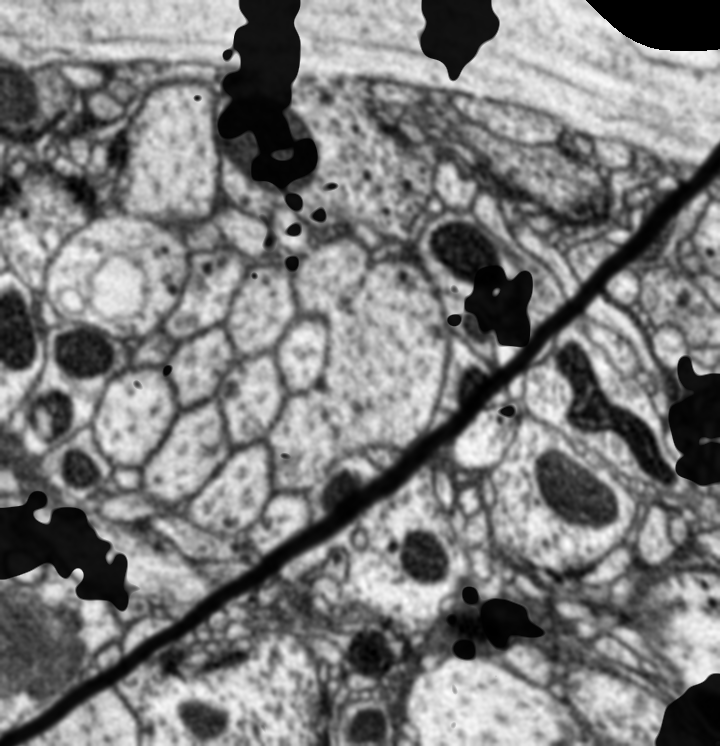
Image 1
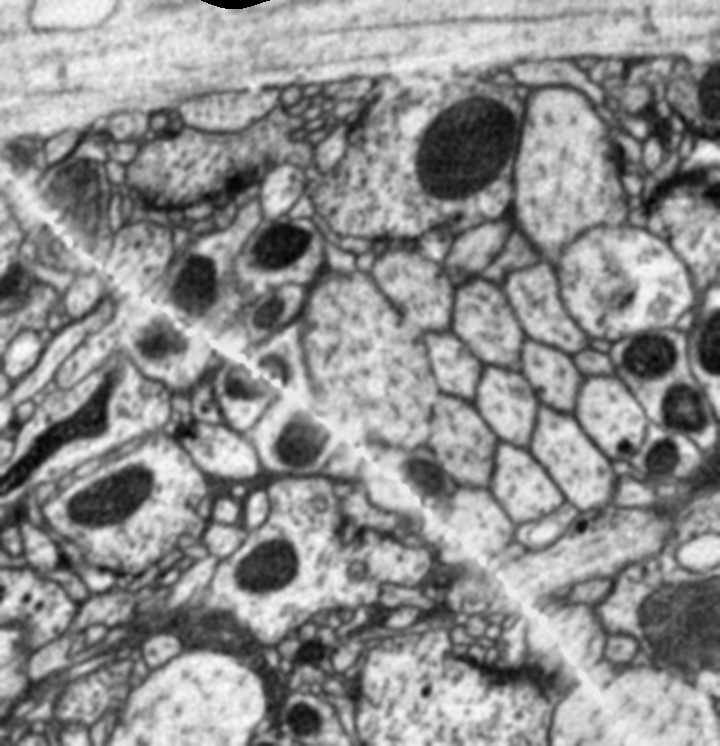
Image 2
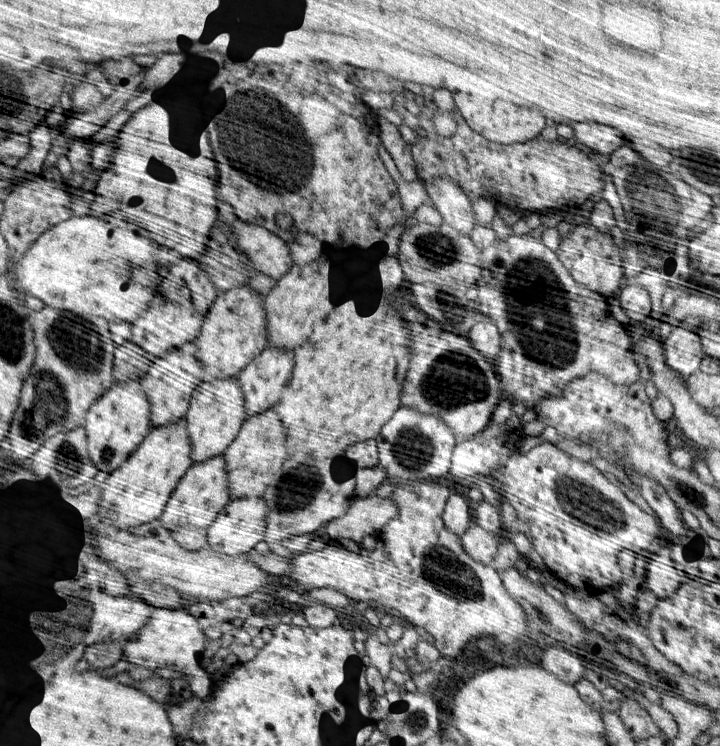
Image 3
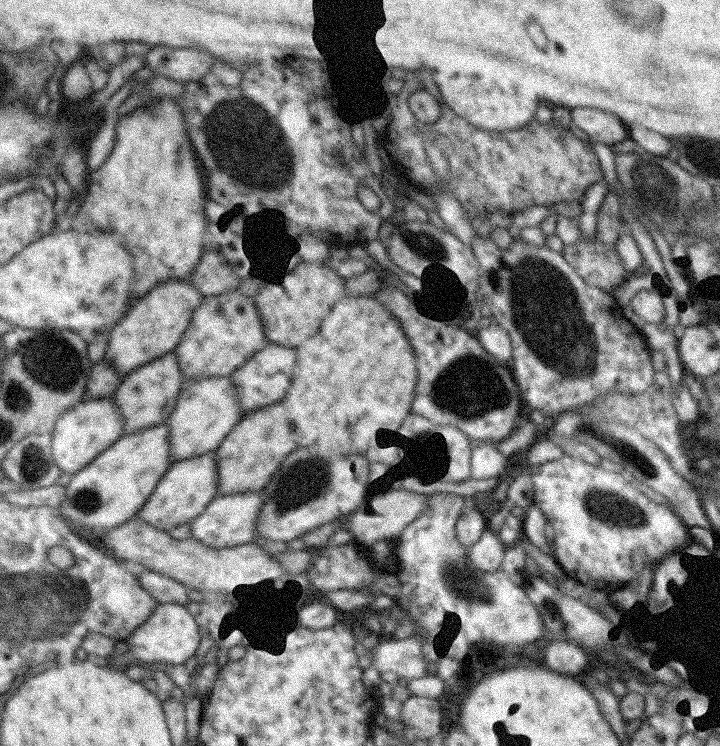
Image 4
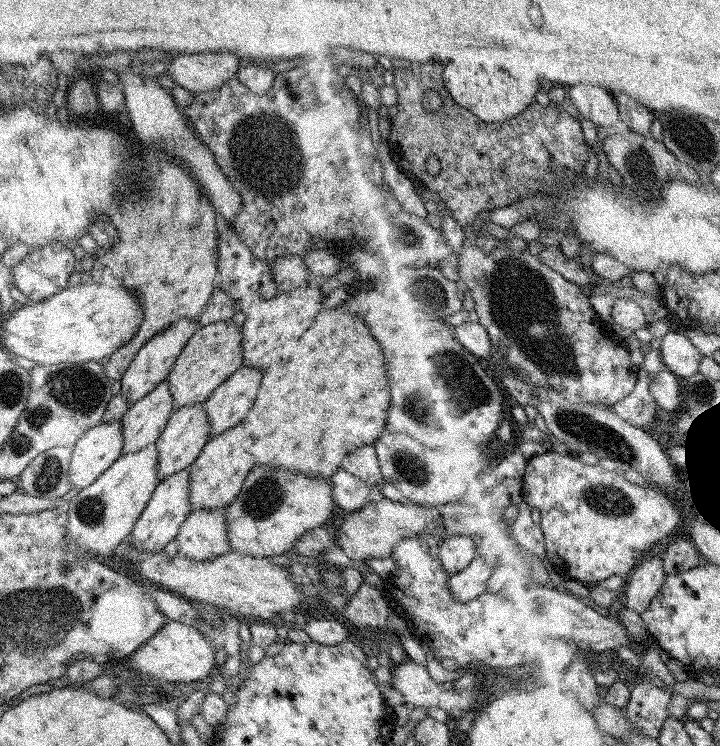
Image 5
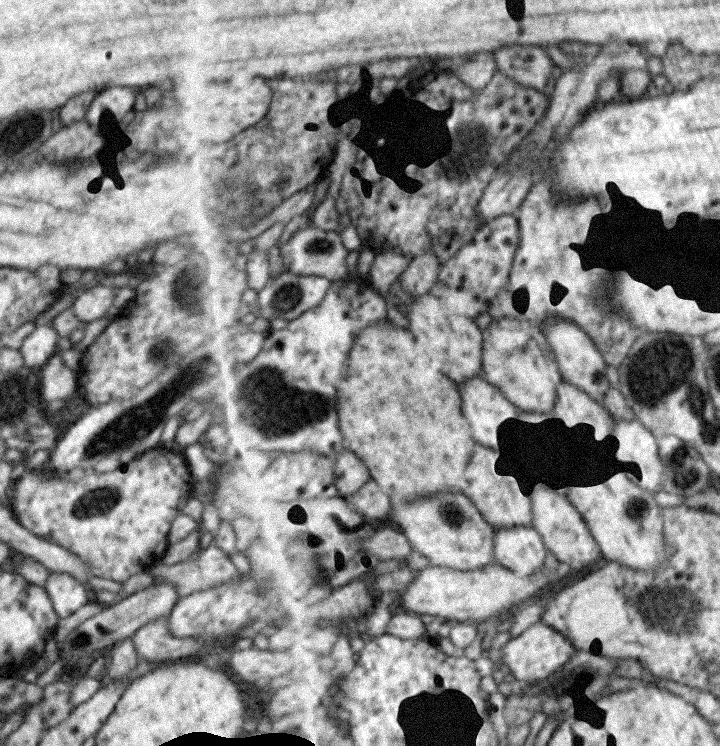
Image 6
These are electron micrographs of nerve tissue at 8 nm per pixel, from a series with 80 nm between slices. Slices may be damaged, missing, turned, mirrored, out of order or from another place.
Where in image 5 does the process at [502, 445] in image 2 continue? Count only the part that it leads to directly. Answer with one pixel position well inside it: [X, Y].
[170, 507]

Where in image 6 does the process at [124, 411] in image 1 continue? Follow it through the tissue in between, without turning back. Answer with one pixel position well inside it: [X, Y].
[633, 449]

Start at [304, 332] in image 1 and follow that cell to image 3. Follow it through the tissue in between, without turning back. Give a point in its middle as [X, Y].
[263, 382]

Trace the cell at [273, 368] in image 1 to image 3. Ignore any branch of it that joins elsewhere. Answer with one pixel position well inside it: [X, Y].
[218, 410]

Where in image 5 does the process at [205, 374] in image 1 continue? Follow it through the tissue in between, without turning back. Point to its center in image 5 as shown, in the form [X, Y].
[146, 420]

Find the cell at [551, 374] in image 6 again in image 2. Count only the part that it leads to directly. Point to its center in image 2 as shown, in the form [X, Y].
[481, 318]

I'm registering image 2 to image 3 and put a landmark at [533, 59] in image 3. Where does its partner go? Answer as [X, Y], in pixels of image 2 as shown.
[192, 44]

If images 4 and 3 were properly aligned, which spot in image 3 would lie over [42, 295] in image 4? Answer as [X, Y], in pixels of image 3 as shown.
[60, 277]

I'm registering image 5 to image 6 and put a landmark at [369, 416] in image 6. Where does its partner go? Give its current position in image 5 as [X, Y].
[342, 411]

